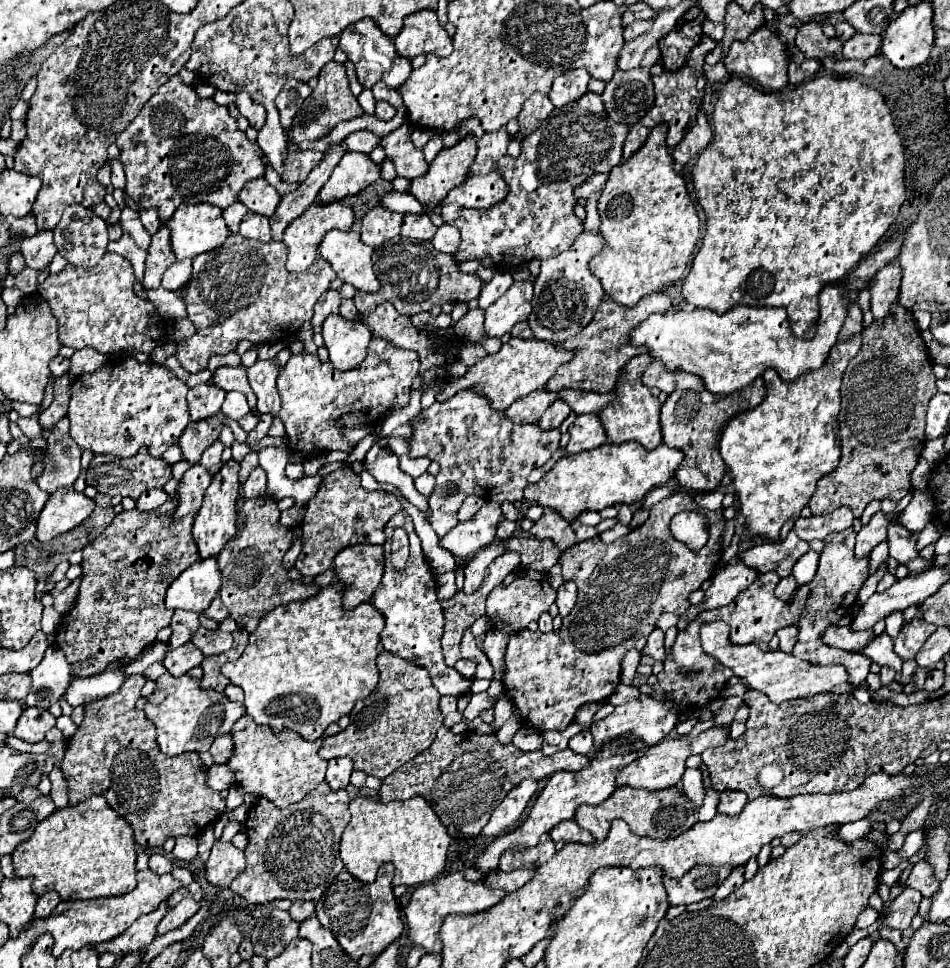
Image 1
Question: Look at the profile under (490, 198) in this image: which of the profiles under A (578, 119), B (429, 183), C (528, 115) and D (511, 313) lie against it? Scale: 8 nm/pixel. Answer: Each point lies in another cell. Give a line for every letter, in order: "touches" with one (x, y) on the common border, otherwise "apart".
A: touches (483, 208)
B: touches (449, 193)
C: apart
D: apart

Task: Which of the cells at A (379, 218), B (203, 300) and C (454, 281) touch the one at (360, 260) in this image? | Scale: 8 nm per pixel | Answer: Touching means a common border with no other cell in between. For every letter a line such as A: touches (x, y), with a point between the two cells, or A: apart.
A: touches (365, 242)
B: touches (329, 264)
C: touches (374, 273)

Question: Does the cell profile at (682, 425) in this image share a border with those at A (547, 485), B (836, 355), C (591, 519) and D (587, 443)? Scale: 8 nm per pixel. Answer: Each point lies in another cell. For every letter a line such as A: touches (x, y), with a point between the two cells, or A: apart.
A: touches (682, 456)
B: touches (733, 417)
C: apart
D: apart

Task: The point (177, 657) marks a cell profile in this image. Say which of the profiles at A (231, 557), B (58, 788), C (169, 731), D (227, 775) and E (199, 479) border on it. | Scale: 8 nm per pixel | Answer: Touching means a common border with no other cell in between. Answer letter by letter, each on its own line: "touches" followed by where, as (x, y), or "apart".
A: apart
B: apart
C: touches (176, 676)
D: apart
E: apart

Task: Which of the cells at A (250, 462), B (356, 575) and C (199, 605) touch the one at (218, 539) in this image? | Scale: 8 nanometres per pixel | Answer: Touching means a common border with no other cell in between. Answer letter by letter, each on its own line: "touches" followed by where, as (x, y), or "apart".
A: touches (238, 474)
B: apart
C: touches (208, 558)

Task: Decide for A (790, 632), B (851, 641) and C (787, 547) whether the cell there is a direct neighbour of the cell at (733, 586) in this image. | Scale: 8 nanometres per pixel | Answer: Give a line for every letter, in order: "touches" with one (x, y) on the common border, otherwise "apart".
A: apart
B: apart
C: touches (747, 567)

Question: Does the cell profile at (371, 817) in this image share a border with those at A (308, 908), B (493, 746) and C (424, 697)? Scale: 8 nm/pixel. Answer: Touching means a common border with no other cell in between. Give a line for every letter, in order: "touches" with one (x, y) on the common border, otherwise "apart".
A: apart
B: touches (425, 800)
C: apart

